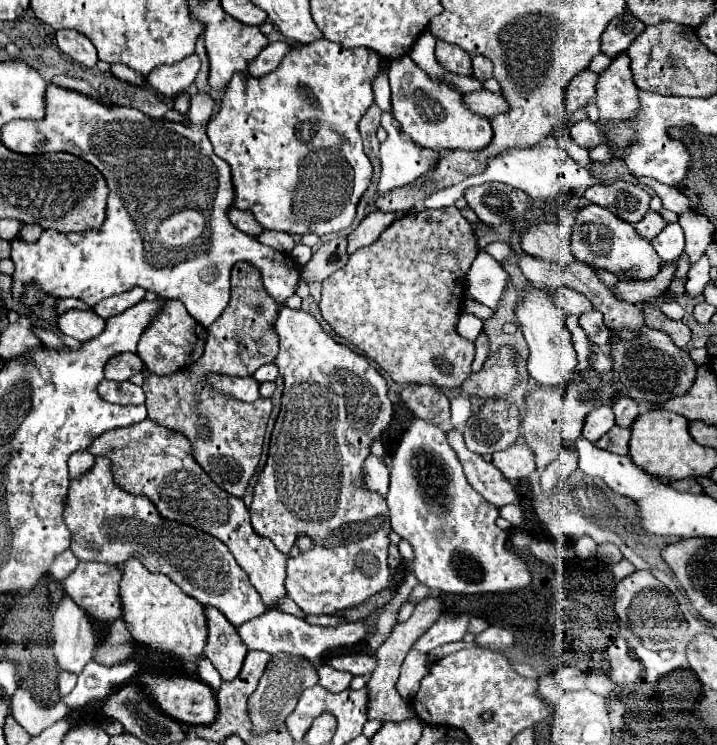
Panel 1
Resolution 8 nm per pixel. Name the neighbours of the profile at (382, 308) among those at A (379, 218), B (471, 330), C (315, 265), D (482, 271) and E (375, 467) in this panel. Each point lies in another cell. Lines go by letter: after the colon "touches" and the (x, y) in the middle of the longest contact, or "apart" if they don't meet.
A: touches (379, 235)
B: touches (458, 332)
C: touches (337, 269)
D: touches (465, 274)
E: apart

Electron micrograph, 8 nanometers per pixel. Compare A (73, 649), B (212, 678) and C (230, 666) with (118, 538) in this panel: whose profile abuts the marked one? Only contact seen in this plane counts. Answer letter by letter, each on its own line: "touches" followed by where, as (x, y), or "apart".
A: apart
B: apart
C: touches (222, 614)

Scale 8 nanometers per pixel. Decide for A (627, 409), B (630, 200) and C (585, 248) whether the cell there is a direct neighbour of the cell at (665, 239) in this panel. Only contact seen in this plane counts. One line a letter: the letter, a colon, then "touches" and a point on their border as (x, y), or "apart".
A: apart
B: apart
C: touches (655, 251)

